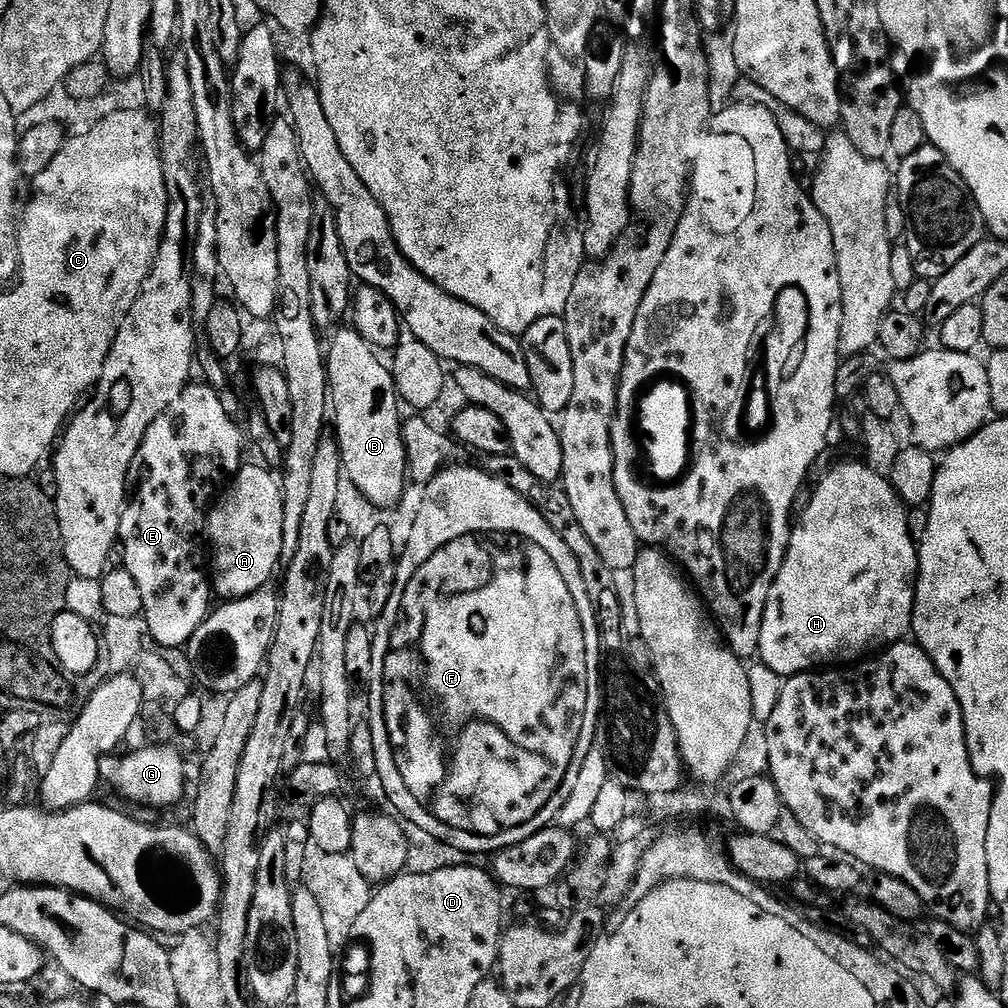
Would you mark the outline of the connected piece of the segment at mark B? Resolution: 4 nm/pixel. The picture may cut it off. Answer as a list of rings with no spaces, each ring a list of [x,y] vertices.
[[[351,326],[341,327],[332,345],[326,348],[328,391],[330,393],[330,412],[336,415],[334,439],[340,445],[342,472],[352,479],[352,484],[376,508],[388,508],[404,496],[404,480],[409,479],[408,463],[404,439],[400,433],[402,427],[401,405],[398,403],[396,383],[391,367],[379,360],[377,349],[373,348],[357,334]]]

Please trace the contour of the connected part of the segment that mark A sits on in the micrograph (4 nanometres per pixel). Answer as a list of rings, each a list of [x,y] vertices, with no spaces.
[[[247,463],[243,465],[237,474],[231,479],[231,482],[227,485],[227,488],[221,493],[221,496],[215,501],[215,504],[211,507],[209,514],[207,516],[205,531],[206,531],[206,540],[214,550],[214,570],[212,569],[212,585],[215,595],[222,600],[239,600],[242,597],[249,596],[254,590],[260,588],[265,588],[269,585],[269,580],[278,564],[282,560],[282,525],[284,523],[284,510],[283,510],[283,498],[282,490],[277,477],[274,477],[269,473],[271,472],[265,465]]]

